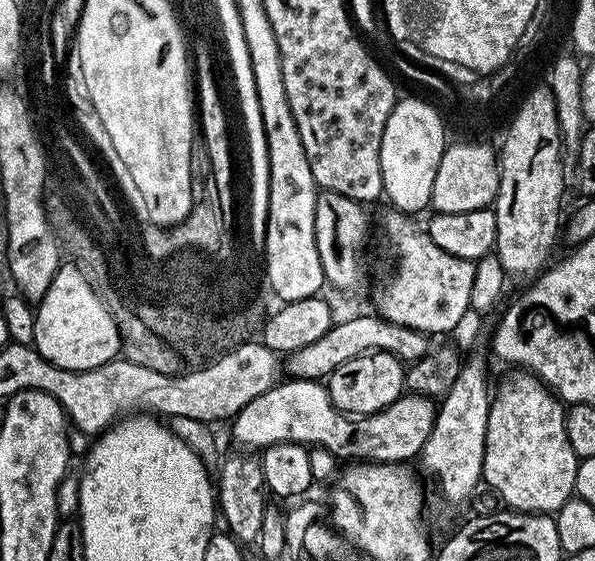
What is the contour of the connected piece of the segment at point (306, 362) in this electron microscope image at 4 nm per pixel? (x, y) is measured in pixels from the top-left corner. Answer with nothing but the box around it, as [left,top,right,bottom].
[286,312,430,381]

